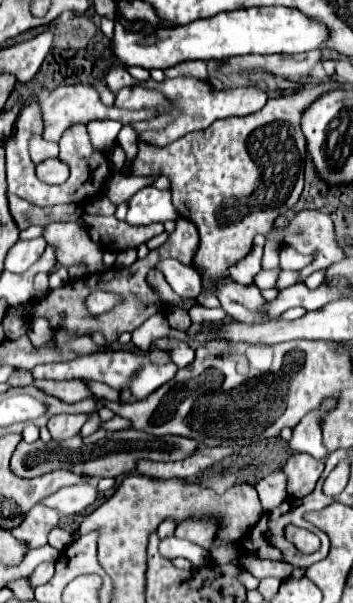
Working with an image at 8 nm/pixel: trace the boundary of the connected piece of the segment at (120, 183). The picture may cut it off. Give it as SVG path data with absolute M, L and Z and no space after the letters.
M110 174L110 180L106 182L106 190L104 194L114 202L114 204L122 204L126 200L130 200L140 188L150 186L154 178L140 178L140 176L122 176L118 174Z

